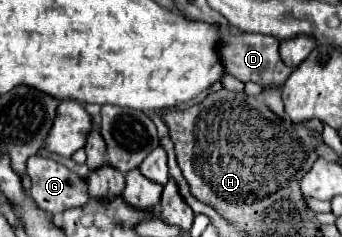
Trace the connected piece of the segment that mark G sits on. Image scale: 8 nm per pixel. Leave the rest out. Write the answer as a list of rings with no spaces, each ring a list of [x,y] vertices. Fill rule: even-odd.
[[[32,156],[28,162],[28,176],[32,180],[32,200],[40,210],[50,214],[62,214],[72,206],[86,206],[90,200],[86,178],[50,158]]]

